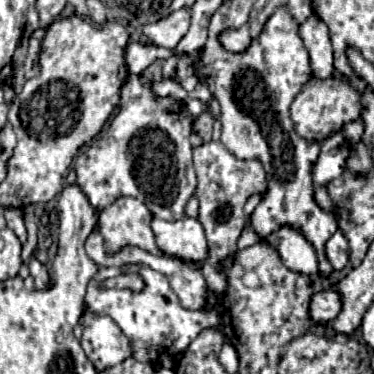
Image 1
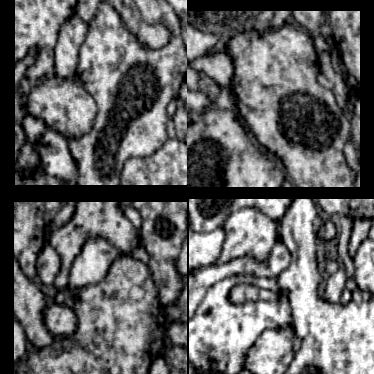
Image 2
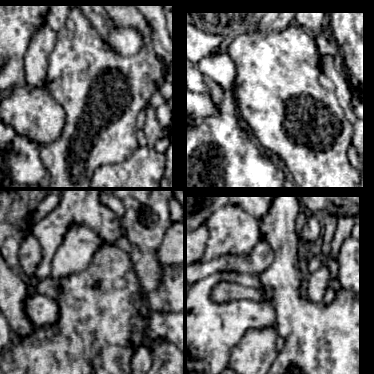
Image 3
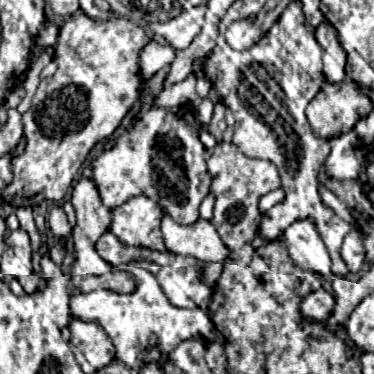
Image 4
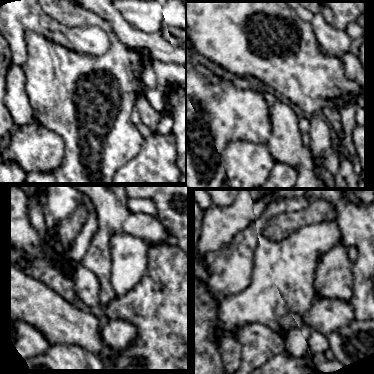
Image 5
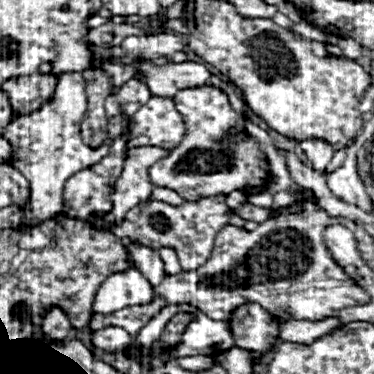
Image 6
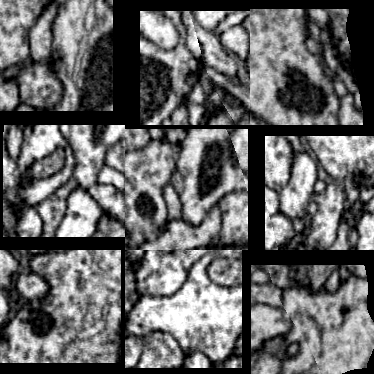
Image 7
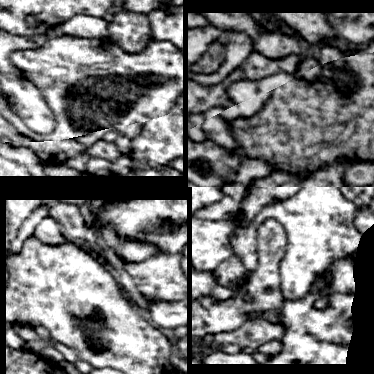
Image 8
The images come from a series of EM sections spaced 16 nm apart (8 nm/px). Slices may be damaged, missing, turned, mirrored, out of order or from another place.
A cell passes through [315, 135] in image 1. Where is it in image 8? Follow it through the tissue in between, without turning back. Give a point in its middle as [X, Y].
[130, 32]

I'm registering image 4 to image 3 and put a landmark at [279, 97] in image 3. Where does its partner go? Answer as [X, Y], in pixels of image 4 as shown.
[94, 86]

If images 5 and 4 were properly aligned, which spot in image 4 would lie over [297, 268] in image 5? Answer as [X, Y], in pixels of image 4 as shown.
[122, 327]

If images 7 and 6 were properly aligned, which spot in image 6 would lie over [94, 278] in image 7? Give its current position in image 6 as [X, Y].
[70, 263]

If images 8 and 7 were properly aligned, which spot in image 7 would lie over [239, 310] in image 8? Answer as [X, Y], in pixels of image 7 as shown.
[314, 243]

